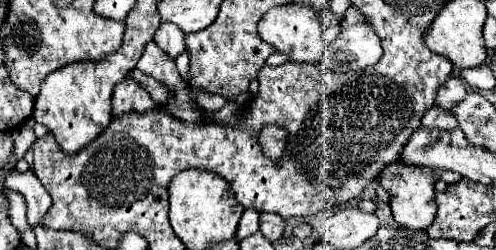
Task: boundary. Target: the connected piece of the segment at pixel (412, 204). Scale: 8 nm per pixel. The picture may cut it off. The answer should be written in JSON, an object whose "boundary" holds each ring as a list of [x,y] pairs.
{"boundary":[[[400,160],[396,164],[388,164],[388,168],[380,174],[380,186],[390,194],[390,206],[394,220],[410,230],[426,230],[436,216],[434,202],[434,184],[436,180],[460,180],[454,172],[430,172],[430,168],[404,168]]]}

